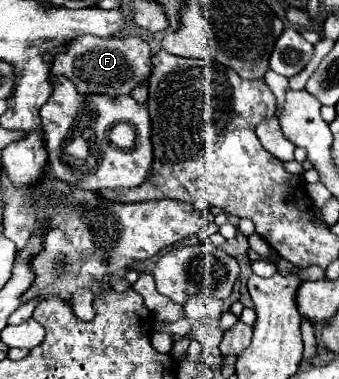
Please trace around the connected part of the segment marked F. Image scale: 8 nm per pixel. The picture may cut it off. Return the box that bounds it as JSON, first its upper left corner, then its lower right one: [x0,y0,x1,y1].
[52,35,152,97]

